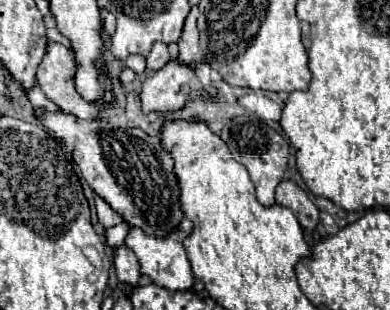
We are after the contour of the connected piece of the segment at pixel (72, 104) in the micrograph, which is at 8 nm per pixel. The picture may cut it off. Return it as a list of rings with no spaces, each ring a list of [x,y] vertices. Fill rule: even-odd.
[[[49,43],[47,55],[37,71],[37,83],[41,91],[55,101],[63,113],[71,113],[79,119],[95,119],[99,113],[99,101],[85,101],[77,93],[73,85],[73,73],[77,73],[73,51],[61,43]]]

